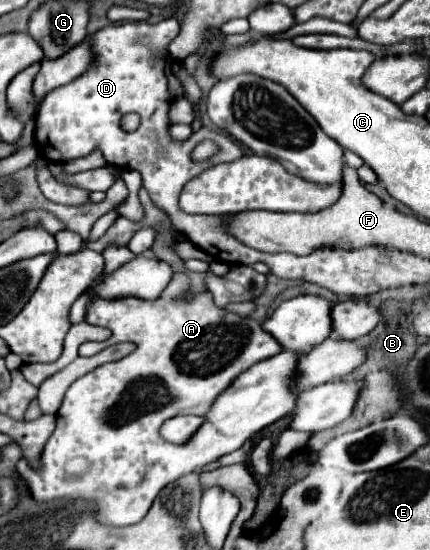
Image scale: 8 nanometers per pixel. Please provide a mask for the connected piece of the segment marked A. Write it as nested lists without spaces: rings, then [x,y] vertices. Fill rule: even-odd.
[[[176,273],[168,283],[168,289],[156,301],[140,301],[128,297],[116,301],[94,299],[90,303],[86,322],[108,327],[112,331],[112,337],[102,342],[82,343],[79,347],[80,356],[92,356],[102,351],[104,347],[122,341],[132,341],[138,347],[128,357],[114,363],[104,363],[70,385],[56,413],[56,429],[50,435],[42,453],[44,471],[32,471],[28,463],[24,463],[24,459],[18,461],[16,469],[20,477],[28,483],[34,501],[46,503],[56,499],[64,501],[84,499],[90,503],[92,517],[98,523],[112,527],[138,523],[148,513],[156,495],[168,483],[176,481],[178,477],[184,477],[186,473],[200,471],[200,467],[240,449],[244,441],[250,439],[254,433],[258,433],[260,429],[264,429],[266,425],[274,423],[276,419],[284,417],[294,409],[296,393],[292,391],[292,383],[296,377],[298,355],[282,351],[278,341],[272,335],[264,333],[258,321],[254,319],[250,321],[248,317],[240,317],[216,307],[212,303],[210,293],[196,293],[190,303],[182,301],[180,297],[182,293],[188,293],[188,283],[190,279],[184,273]],[[280,369],[288,371],[286,381],[280,379]],[[174,415],[202,415],[202,425],[198,427],[198,433],[194,433],[186,444],[168,443],[158,435],[158,427],[162,425],[162,421]]]

